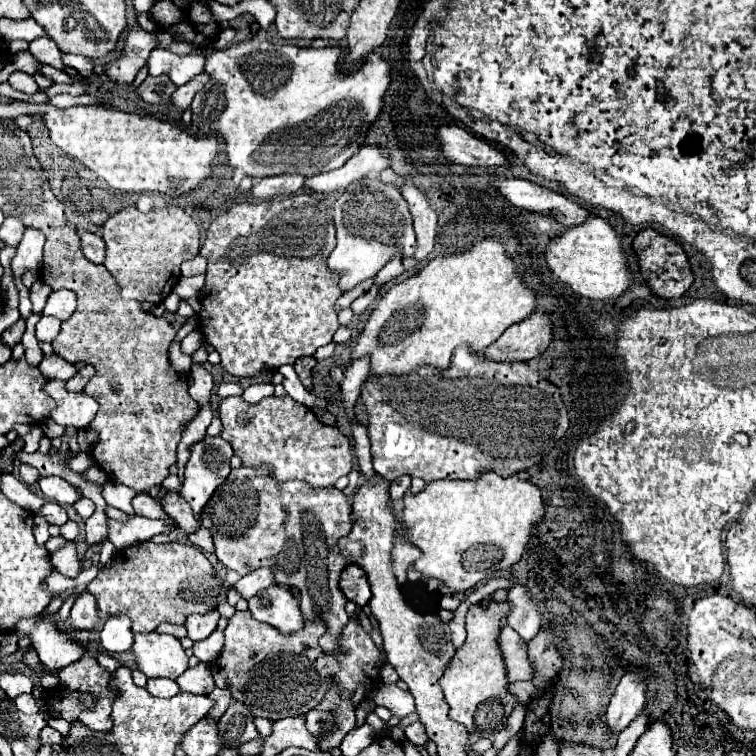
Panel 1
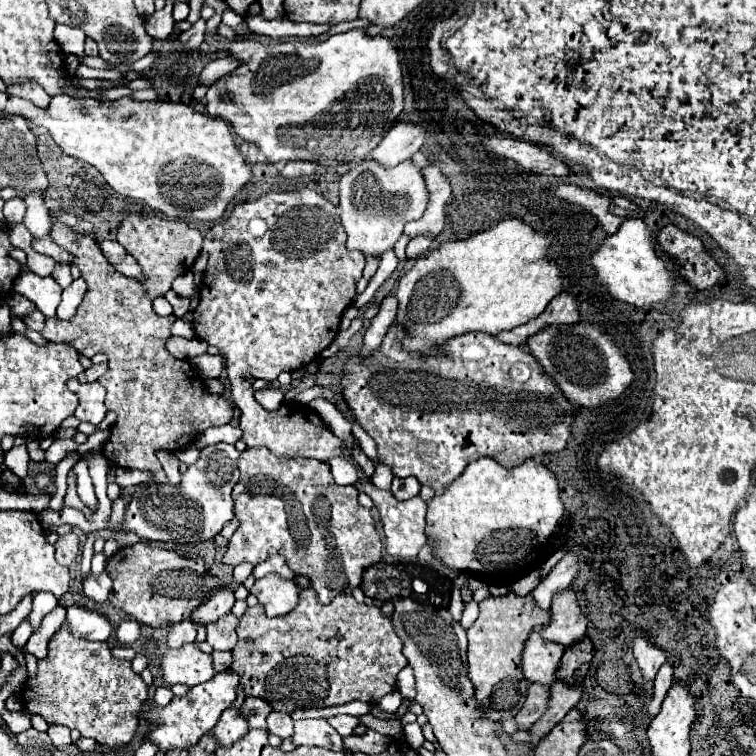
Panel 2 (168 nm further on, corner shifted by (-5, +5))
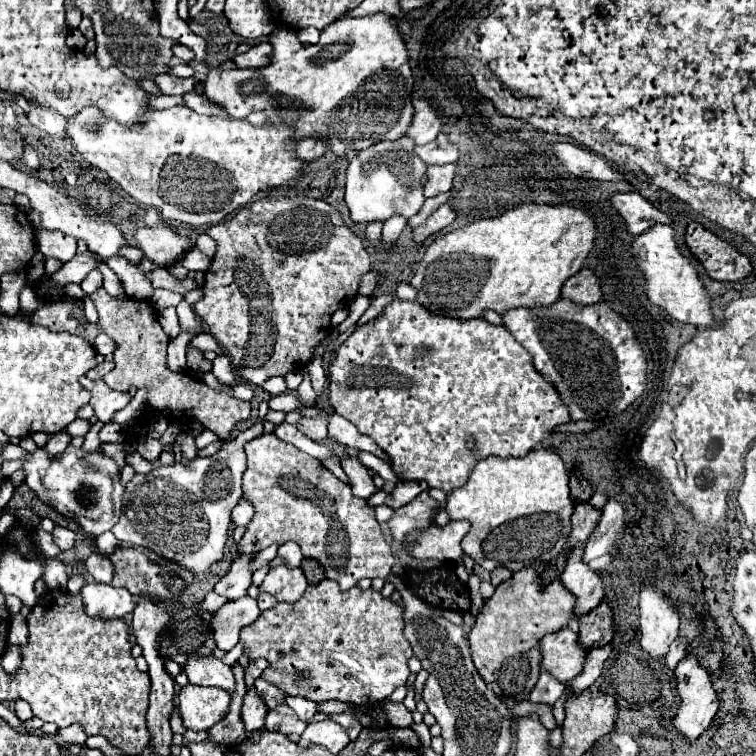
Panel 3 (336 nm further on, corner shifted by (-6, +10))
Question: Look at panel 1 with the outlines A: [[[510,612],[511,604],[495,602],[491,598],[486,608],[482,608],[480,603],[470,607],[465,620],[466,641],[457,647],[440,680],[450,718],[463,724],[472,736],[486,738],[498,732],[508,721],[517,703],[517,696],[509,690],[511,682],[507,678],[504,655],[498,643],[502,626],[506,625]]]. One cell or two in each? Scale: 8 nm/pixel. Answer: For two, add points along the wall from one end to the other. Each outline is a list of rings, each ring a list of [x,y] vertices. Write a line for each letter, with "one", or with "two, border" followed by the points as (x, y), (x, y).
A: one

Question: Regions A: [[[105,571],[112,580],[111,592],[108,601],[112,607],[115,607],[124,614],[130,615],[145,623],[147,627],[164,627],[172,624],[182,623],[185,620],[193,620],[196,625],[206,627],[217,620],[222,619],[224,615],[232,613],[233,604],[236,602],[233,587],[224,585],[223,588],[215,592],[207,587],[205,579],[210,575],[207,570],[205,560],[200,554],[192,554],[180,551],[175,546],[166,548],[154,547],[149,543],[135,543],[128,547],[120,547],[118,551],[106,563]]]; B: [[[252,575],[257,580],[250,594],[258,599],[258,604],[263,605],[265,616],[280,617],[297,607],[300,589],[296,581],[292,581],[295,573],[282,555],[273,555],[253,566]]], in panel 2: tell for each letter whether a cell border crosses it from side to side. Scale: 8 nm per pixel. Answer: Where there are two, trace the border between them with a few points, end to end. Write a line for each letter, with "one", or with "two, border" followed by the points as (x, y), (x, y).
A: two, border (213, 592), (190, 613), (190, 619)
B: two, border (257, 579), (269, 573), (276, 573), (281, 578), (291, 580)

